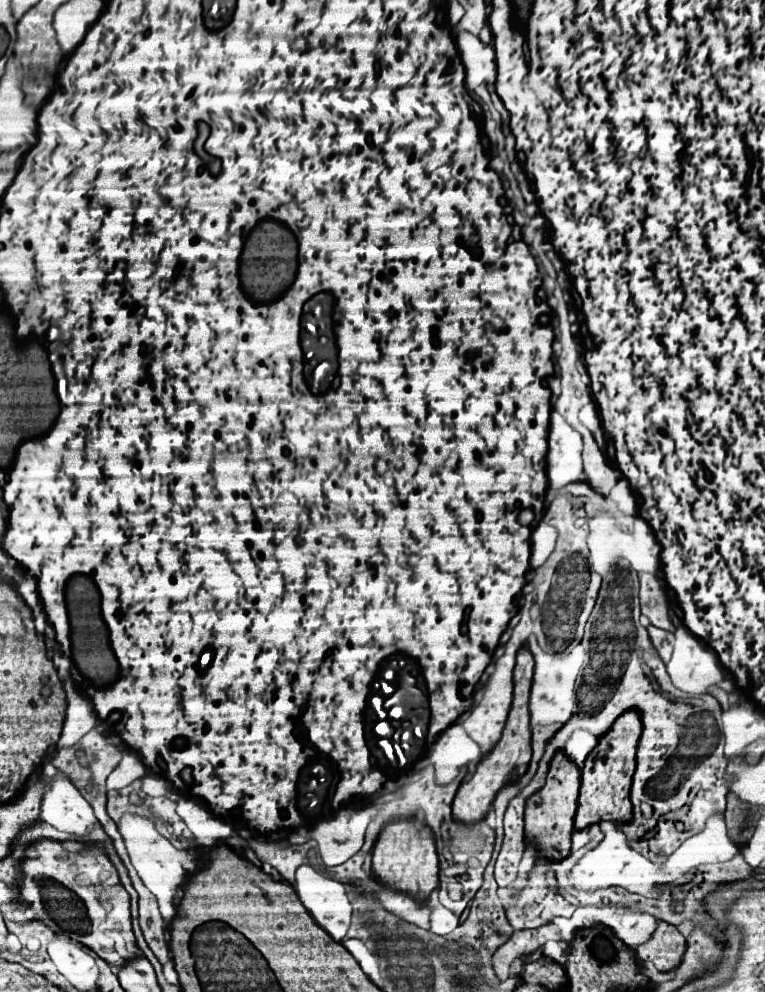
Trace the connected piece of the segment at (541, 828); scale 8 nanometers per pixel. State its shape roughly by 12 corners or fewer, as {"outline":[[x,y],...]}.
{"outline":[[562,750],[526,800],[526,840],[570,854],[580,768]]}

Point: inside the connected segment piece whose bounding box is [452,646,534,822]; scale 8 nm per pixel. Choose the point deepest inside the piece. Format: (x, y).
(509, 759)

